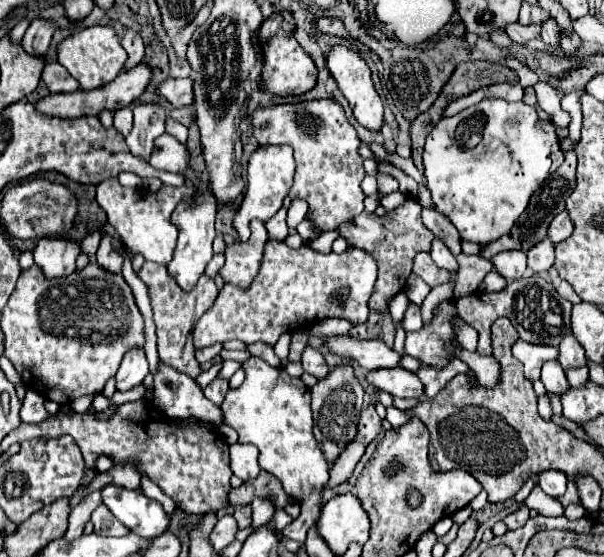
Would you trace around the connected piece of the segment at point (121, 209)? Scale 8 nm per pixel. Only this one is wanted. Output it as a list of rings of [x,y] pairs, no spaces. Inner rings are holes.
[[[109,178],[97,184],[97,202],[105,210],[109,224],[113,224],[121,234],[125,246],[133,254],[143,254],[145,260],[159,264],[167,264],[171,260],[177,244],[177,232],[175,226],[169,224],[169,216],[179,204],[179,200],[193,196],[193,186],[173,188],[171,196],[169,196],[169,188],[171,186],[163,186],[163,190],[153,194],[147,188],[125,188],[119,184],[117,178]]]

